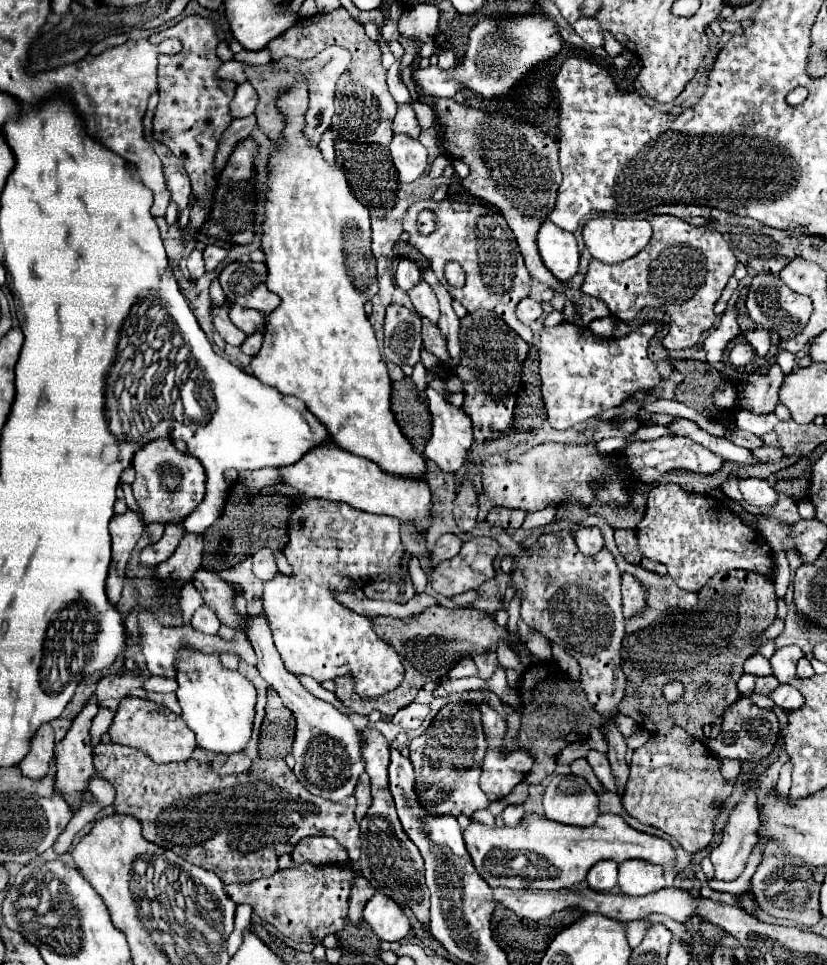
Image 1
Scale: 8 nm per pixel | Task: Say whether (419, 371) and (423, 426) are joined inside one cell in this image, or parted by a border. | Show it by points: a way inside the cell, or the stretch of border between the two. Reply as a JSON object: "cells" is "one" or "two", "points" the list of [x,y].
{"cells":"two","points":[[411,377],[413,379],[413,382],[415,383],[415,386],[417,386],[419,390],[426,390]]}

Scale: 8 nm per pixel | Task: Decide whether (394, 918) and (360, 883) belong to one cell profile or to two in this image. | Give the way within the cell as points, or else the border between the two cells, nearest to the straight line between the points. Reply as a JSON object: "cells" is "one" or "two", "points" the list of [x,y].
{"cells":"two","points":[[364,921],[364,918],[362,917],[362,911],[365,909],[367,902],[373,897],[373,894],[375,894],[376,891]]}

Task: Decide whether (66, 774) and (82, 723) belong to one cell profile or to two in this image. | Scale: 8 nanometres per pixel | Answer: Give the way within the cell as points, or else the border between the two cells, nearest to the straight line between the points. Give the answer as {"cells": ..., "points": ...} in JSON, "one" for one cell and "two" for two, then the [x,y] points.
{"cells":"one","points":[[66,758]]}

